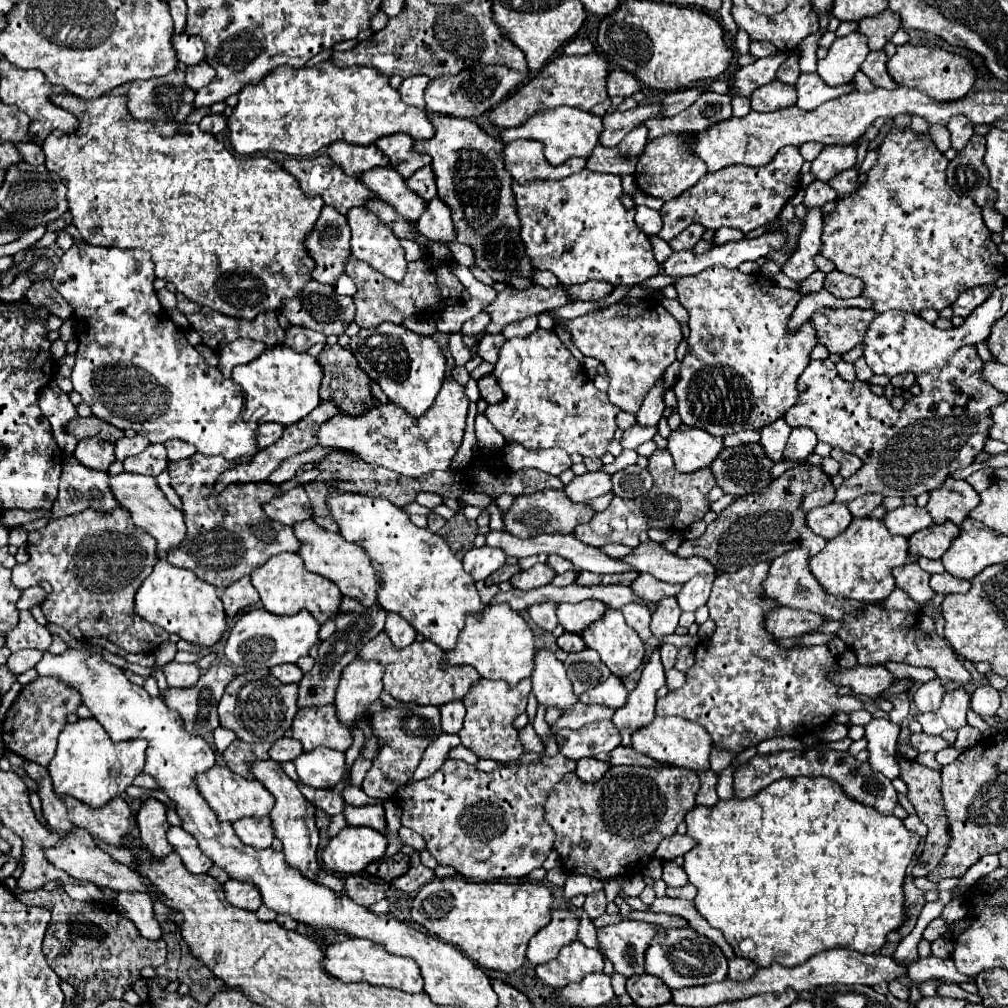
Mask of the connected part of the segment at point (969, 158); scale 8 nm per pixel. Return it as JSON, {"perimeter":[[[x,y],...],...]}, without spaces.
{"perimeter":[[[972,135],[968,145],[958,151],[958,155],[948,163],[946,183],[958,195],[974,199],[976,205],[980,205],[982,209],[982,219],[986,227],[990,227],[992,233],[1002,233],[1004,219],[1002,215],[998,215],[998,211],[994,211],[994,207],[990,207],[990,203],[994,203],[994,191],[990,191],[990,185],[986,183],[988,171],[982,163],[984,145],[986,139],[982,135]]]}

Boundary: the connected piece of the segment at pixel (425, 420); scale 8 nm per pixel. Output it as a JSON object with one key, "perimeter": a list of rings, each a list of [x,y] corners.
{"perimeter":[[[446,377],[436,401],[422,417],[414,419],[400,405],[384,403],[358,417],[338,415],[338,419],[330,419],[330,423],[318,431],[318,443],[352,451],[362,457],[364,463],[380,465],[414,479],[430,475],[430,471],[450,471],[452,459],[464,439],[468,401],[464,387],[452,377]]]}

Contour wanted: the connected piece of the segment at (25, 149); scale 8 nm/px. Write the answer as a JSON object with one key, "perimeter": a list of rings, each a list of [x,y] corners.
{"perimeter":[[[20,143],[18,149],[20,149],[20,155],[24,155],[24,161],[28,161],[30,165],[42,165],[44,163],[44,151],[40,149],[40,145]]]}

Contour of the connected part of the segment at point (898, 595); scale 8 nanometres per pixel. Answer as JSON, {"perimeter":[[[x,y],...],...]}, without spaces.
{"perimeter":[[[894,587],[890,597],[884,601],[884,607],[890,607],[890,609],[920,609],[920,605],[914,603],[900,587]]]}

